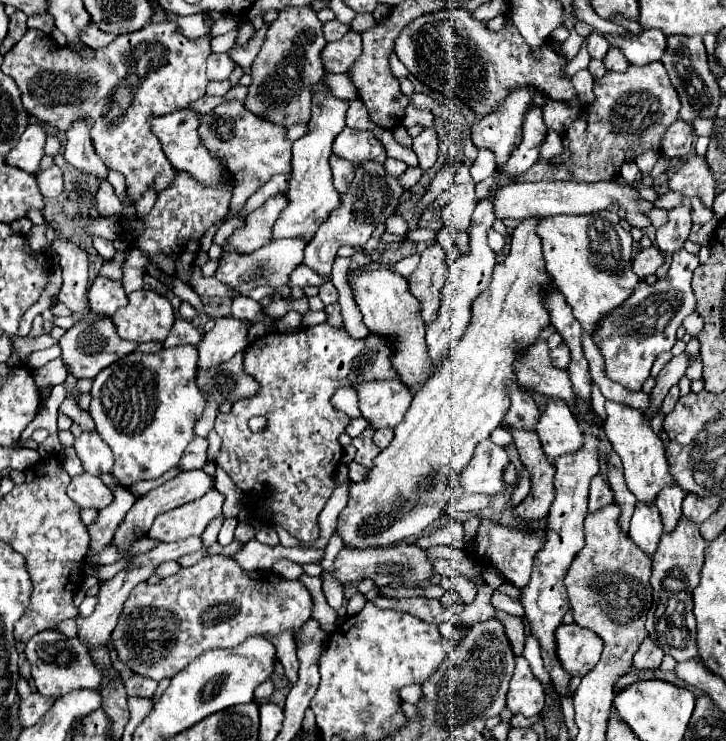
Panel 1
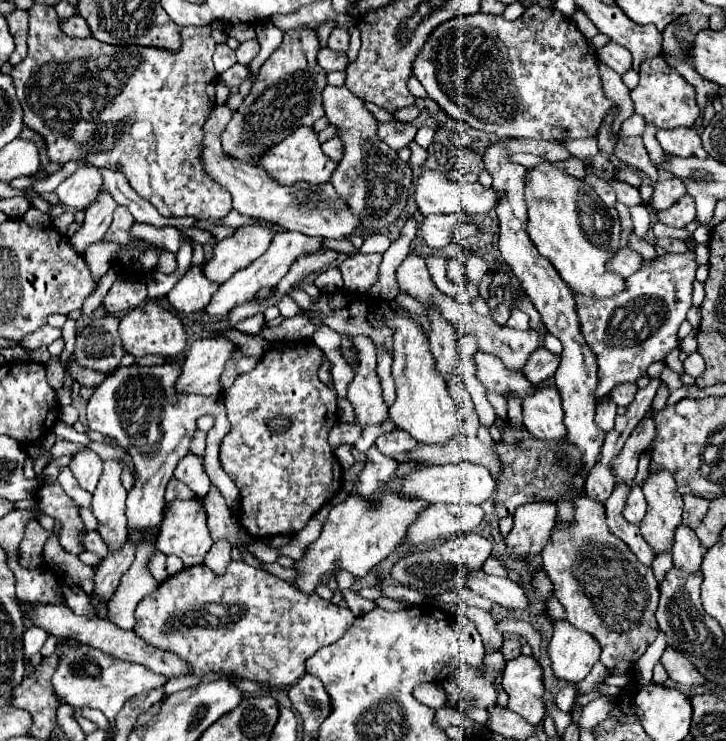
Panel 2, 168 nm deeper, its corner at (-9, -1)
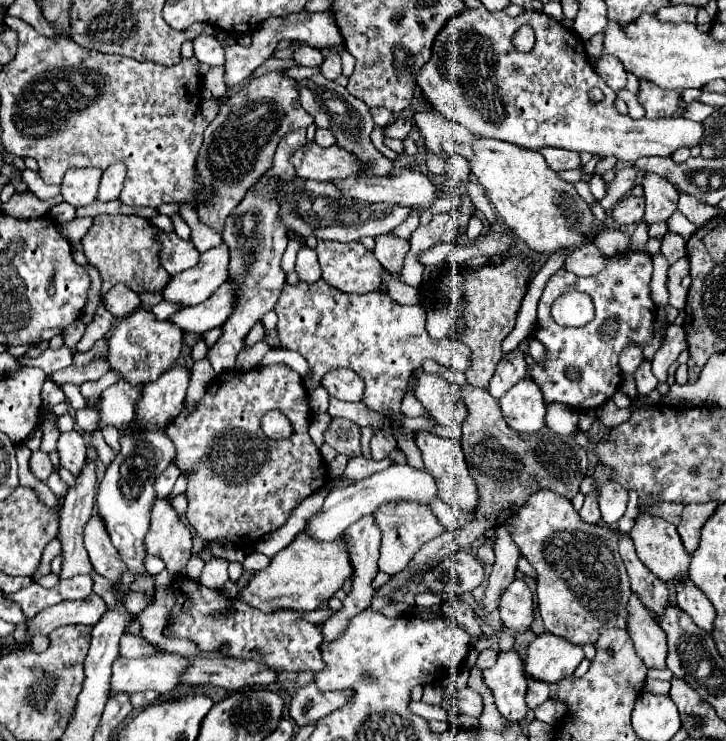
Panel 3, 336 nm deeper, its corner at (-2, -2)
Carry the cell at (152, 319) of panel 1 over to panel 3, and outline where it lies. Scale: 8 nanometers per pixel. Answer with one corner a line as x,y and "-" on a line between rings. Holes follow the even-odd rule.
136,309
128,317
124,317
108,339
108,363
110,369
116,371
130,385
144,385
148,381
156,381
162,373
166,373
178,359
182,349
182,331
168,321
158,321
152,311

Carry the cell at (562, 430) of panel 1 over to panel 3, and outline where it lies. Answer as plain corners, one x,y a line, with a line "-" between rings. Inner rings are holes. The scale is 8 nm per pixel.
528,377
508,389
508,393
498,399
498,403
508,425
520,433
536,433
546,425
544,397
538,385

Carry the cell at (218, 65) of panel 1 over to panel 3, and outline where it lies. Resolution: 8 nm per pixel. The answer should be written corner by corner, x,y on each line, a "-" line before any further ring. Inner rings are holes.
198,35
194,41
194,57
210,67
224,65
224,49
212,35

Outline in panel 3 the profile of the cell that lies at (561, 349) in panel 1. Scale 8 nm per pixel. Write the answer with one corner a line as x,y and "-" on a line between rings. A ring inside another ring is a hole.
514,349
502,357
500,365
496,365
496,373
492,375
492,379
488,383
488,393
492,397
500,399
504,395
504,391
508,391
512,385
522,381
526,375
528,375
526,357
520,349

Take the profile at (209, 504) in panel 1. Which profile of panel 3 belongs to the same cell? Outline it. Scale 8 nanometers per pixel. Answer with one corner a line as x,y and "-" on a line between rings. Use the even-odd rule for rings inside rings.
156,499
152,521
144,539
146,553
160,557
170,573
178,573
192,555
192,535
168,499

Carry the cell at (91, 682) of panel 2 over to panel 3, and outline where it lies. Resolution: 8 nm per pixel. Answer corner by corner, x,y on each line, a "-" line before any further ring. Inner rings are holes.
160,651
152,657
124,659
118,657
112,665
112,693
128,691
158,691
168,693
180,683
192,661
178,653

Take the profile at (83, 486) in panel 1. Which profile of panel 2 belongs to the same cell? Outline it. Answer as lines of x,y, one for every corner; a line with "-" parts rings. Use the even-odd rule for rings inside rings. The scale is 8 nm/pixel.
83,450
75,454
69,468
75,474
79,486
93,494
97,486
97,478
101,476
101,458
93,450

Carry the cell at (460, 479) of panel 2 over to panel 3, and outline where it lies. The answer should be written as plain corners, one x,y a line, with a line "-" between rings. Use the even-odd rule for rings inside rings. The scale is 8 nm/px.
390,465
380,473
374,473
362,481
356,481
348,487
340,487
340,489
332,489
322,505
322,511
314,517
310,517
306,521
306,527
302,529
308,537
312,537
314,541
336,541
338,537
342,537
342,533
356,523
360,517
374,513
380,505
390,503
390,501
400,501
400,499
408,499
408,501
420,501
420,503
428,503
432,497
436,495
436,483
432,479
432,475
428,471
416,471
410,465

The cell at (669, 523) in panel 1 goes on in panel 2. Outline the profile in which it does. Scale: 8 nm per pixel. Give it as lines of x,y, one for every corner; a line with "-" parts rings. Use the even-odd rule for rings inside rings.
679,524
675,528
675,544
671,548
673,554
673,564
685,572
697,572
703,560
703,550
701,544
691,528
685,524

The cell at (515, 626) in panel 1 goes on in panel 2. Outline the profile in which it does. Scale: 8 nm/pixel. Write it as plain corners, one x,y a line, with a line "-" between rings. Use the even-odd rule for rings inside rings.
507,638
507,640
503,642
503,648
501,648
501,650
503,650
505,658
511,660
511,658
515,658
515,656
521,654
521,642
515,640
515,638

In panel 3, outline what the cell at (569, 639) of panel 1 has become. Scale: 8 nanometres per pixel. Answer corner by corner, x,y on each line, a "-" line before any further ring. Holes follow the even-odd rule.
552,633
538,635
524,653
524,675
536,681
554,683
574,673
584,659
580,645

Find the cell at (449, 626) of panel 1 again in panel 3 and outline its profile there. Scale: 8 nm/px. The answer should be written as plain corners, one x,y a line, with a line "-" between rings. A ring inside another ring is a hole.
472,669
472,671
470,671
470,681
468,681
468,685
470,685
474,691
478,691
478,693
482,695
482,699
486,701
486,705
494,705
492,691
490,691
490,689
486,687
486,683
482,681
482,671

